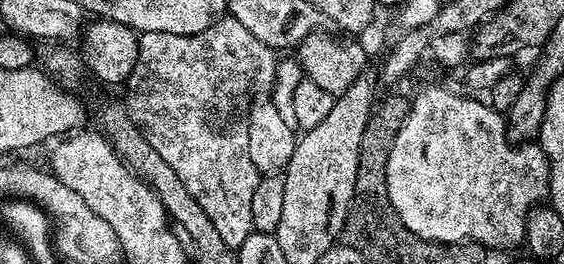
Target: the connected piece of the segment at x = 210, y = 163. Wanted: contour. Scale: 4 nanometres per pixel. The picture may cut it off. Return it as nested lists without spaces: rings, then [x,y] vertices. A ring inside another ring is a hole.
[[[221,16],[201,34],[140,34],[136,63],[123,87],[122,101],[128,108],[128,115],[146,136],[150,148],[154,148],[154,152],[174,168],[178,180],[186,184],[186,192],[202,204],[202,212],[206,212],[206,216],[210,216],[210,224],[218,228],[218,236],[233,248],[238,248],[242,240],[254,232],[250,220],[250,199],[262,177],[250,160],[246,107],[253,96],[263,95],[260,94],[263,90],[265,93],[275,86],[277,61],[277,51],[255,39],[248,29],[238,24],[236,18]]]

